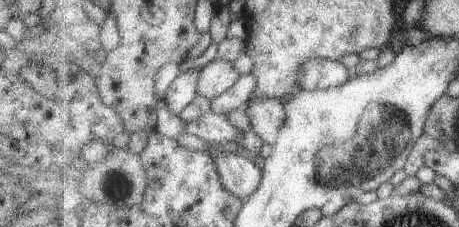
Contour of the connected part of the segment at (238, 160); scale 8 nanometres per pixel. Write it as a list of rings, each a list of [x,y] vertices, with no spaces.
[[[226,152],[226,155],[217,157],[216,162],[224,187],[237,197],[248,201],[260,189],[265,170],[258,167],[252,159],[244,157],[242,153]]]

